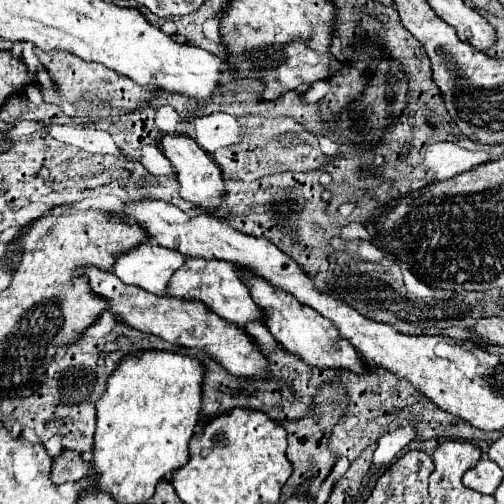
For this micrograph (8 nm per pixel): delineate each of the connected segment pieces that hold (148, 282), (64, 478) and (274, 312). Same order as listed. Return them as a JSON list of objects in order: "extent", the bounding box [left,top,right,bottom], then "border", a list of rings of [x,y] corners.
[{"extent":[112,241,182,295],"border":[[[144,241],[136,249],[116,253],[112,273],[126,285],[138,285],[154,295],[166,295],[166,285],[182,263],[182,253]]]},{"extent":[52,451,96,483],"border":[[[64,451],[52,463],[52,481],[54,483],[68,483],[68,481],[82,481],[88,475],[96,475],[92,463],[86,463],[80,453]]]},{"extent":[240,269,364,375],"border":[[[240,269],[240,279],[246,281],[246,285],[250,287],[252,299],[256,305],[260,305],[266,327],[272,331],[274,339],[286,351],[302,357],[306,363],[316,365],[316,367],[324,367],[324,369],[344,367],[344,369],[350,369],[352,373],[358,373],[358,375],[364,373],[364,365],[362,365],[356,349],[340,337],[340,333],[334,329],[334,325],[328,319],[324,319],[320,313],[312,311],[308,305],[300,303],[294,295],[284,293],[282,289],[274,287],[264,277],[250,273],[248,269]]]}]

